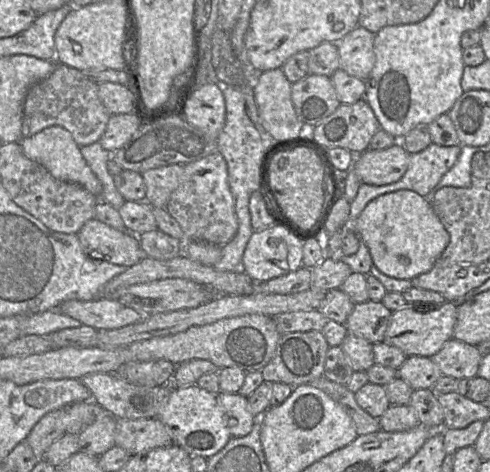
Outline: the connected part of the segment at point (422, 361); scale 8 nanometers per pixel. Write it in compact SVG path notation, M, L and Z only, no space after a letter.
M409 356L397 369L398 377L404 380L413 390L432 389L442 376L439 367L430 357Z

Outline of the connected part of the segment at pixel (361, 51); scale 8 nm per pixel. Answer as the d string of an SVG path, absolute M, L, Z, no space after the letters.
M357 26L340 40L337 43L339 69L366 81L376 62L374 36L367 29Z

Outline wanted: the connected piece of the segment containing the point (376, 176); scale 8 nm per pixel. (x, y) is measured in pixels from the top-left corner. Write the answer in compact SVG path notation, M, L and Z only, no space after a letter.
M401 142L389 148L368 148L357 154L352 168L361 183L383 186L399 181L408 169L409 153Z

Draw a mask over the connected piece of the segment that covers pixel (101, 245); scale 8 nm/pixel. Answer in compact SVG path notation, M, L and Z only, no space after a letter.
M96 218L87 221L77 235L83 252L97 260L129 268L145 257L137 235L117 230Z

